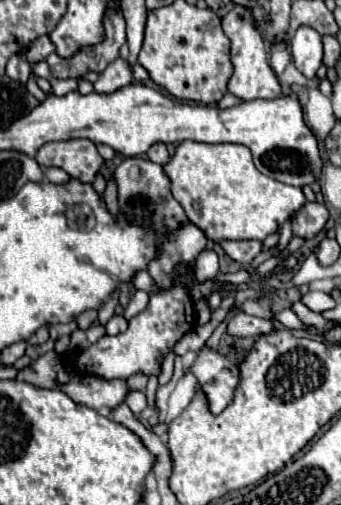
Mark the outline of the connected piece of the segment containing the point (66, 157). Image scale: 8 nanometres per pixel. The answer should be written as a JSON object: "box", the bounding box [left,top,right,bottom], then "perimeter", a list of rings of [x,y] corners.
{"box":[37,140,103,184],"perimeter":[[[67,140],[67,142],[47,142],[37,152],[37,162],[45,168],[61,168],[71,178],[93,184],[97,172],[103,166],[103,158],[91,140]]]}

